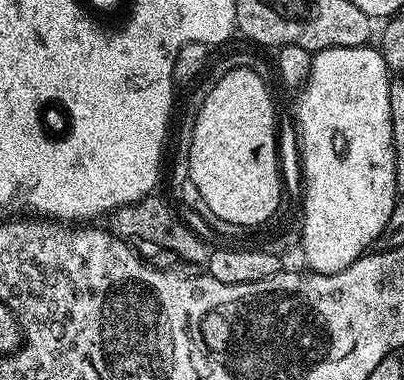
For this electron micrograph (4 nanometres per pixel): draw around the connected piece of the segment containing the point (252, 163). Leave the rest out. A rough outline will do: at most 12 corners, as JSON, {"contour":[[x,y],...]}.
{"contour":[[246,66],[203,96],[191,183],[219,220],[280,204],[278,118]]}

